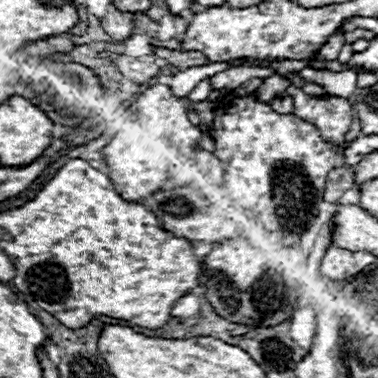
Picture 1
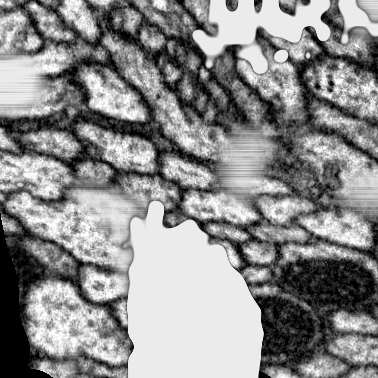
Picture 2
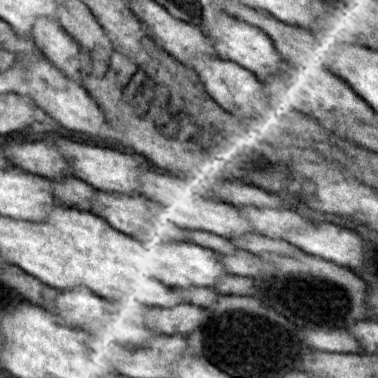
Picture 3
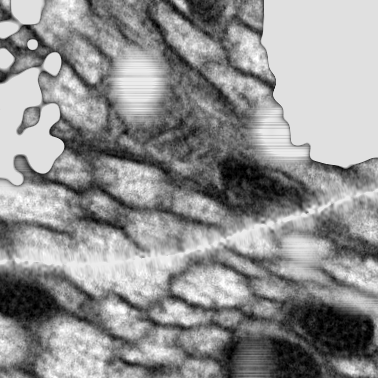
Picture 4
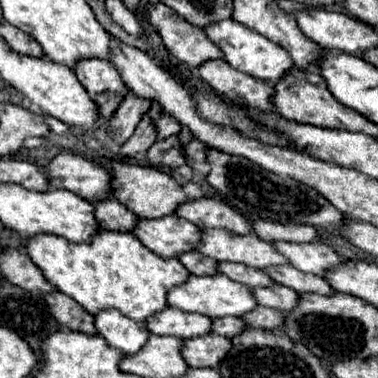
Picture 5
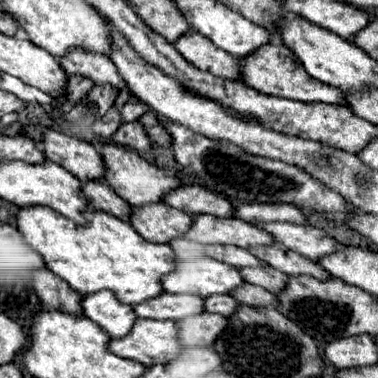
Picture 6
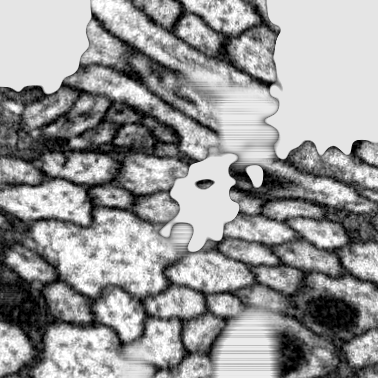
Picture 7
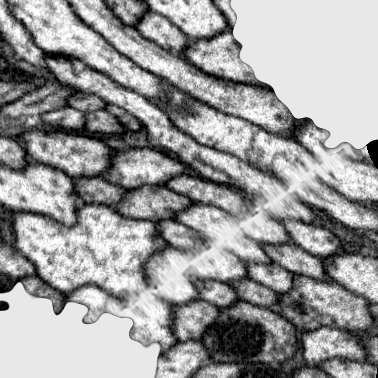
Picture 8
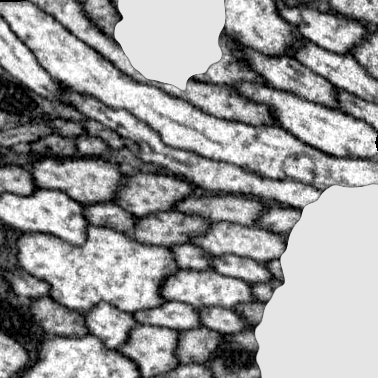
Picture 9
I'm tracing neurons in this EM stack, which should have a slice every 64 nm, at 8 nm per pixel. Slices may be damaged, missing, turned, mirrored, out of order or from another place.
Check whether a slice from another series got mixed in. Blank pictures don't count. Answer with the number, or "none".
1

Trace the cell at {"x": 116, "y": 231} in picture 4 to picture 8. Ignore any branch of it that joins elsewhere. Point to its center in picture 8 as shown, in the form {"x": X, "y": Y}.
{"x": 97, "y": 247}

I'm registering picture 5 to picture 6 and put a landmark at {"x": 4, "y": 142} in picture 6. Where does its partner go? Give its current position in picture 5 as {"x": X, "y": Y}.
{"x": 17, "y": 171}

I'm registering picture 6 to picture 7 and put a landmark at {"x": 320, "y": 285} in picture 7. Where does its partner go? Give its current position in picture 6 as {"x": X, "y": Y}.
{"x": 315, "y": 292}

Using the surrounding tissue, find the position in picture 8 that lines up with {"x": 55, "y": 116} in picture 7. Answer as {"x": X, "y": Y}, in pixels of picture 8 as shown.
{"x": 33, "y": 90}

